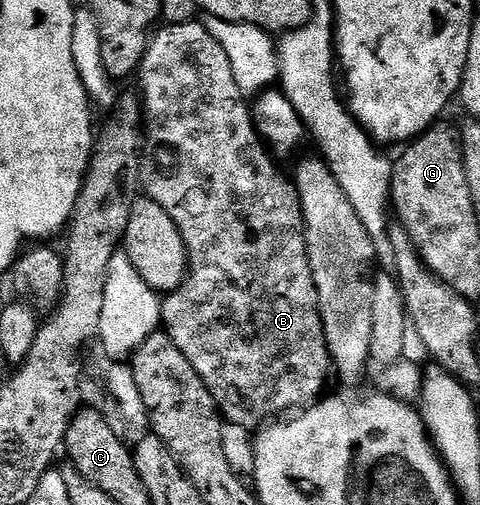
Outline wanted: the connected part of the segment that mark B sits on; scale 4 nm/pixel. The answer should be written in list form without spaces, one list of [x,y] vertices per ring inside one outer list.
[[[206,23],[167,24],[160,27],[150,37],[147,52],[143,55],[143,61],[139,63],[137,69],[138,76],[139,84],[143,87],[141,108],[145,113],[145,147],[141,152],[138,179],[143,180],[143,188],[147,191],[144,192],[146,199],[157,202],[157,206],[161,206],[161,210],[165,210],[165,214],[169,214],[169,218],[173,218],[173,222],[179,228],[183,245],[187,247],[187,276],[183,279],[181,287],[162,301],[162,327],[167,327],[164,328],[165,335],[174,342],[177,350],[181,350],[181,354],[185,354],[185,358],[191,363],[193,370],[197,370],[203,384],[211,392],[211,397],[215,399],[215,407],[219,409],[220,413],[228,421],[231,419],[233,423],[240,424],[243,428],[256,427],[255,429],[258,429],[260,426],[287,414],[282,414],[282,412],[287,412],[290,408],[299,410],[318,401],[325,392],[323,383],[327,380],[329,353],[327,341],[323,339],[323,320],[319,317],[319,299],[315,293],[315,283],[307,257],[307,243],[303,233],[303,211],[299,205],[299,194],[295,190],[294,183],[288,177],[286,180],[279,173],[278,166],[274,164],[276,161],[273,159],[272,153],[258,139],[255,139],[256,141],[219,140],[216,144],[203,144],[203,132],[254,133],[256,131],[252,105],[241,90],[241,86],[237,86],[237,78],[233,78],[233,66],[229,66],[229,58],[225,58],[225,50],[221,50],[217,38],[213,38],[213,34],[209,34]]]

